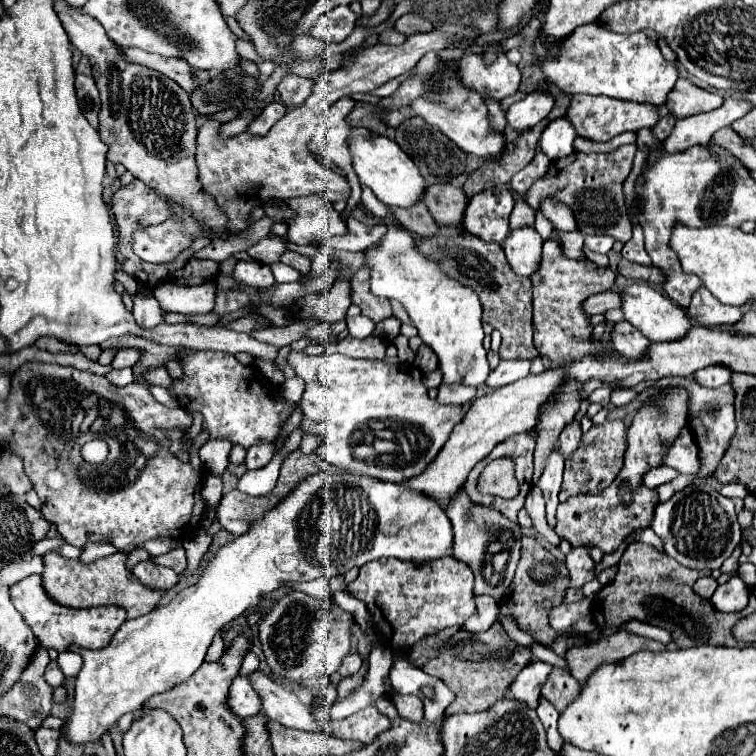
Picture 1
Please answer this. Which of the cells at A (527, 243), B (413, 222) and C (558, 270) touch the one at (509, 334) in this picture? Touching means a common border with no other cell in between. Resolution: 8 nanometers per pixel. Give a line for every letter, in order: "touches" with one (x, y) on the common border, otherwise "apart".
A: touches (511, 267)
B: touches (427, 237)
C: touches (531, 319)

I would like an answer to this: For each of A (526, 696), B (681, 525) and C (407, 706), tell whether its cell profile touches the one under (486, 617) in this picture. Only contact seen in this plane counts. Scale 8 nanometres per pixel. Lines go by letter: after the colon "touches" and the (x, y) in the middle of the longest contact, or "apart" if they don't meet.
A: apart
B: apart
C: apart

